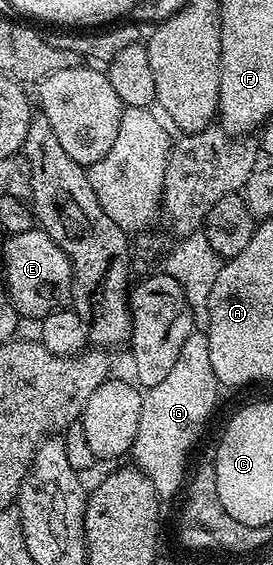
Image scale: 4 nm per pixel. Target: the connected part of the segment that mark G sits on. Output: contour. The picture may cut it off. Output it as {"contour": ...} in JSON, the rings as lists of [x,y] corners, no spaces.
{"contour":[[[191,332],[189,338],[185,338],[185,346],[181,346],[181,354],[177,354],[177,362],[173,362],[168,376],[158,386],[143,392],[141,426],[137,426],[137,438],[129,453],[130,459],[136,460],[132,461],[139,471],[150,478],[159,497],[180,495],[189,472],[187,455],[199,431],[206,426],[219,400],[219,392],[221,385],[213,374],[213,365],[209,359],[209,338],[206,332]]]}

